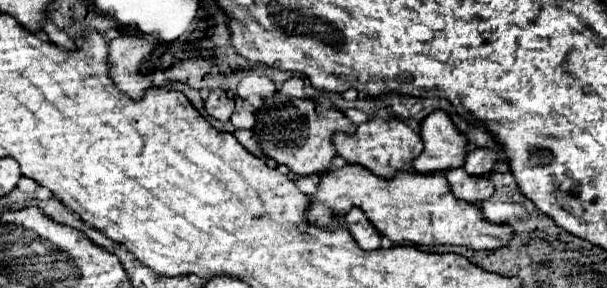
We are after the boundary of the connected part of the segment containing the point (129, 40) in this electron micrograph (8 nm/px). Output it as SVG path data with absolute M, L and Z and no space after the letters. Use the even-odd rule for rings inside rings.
M120 35L120 37L112 39L108 45L110 77L122 93L126 93L128 97L134 97L134 99L142 97L142 93L152 85L152 73L158 69L170 67L172 61L174 61L174 57L164 43L158 43L144 35Z

